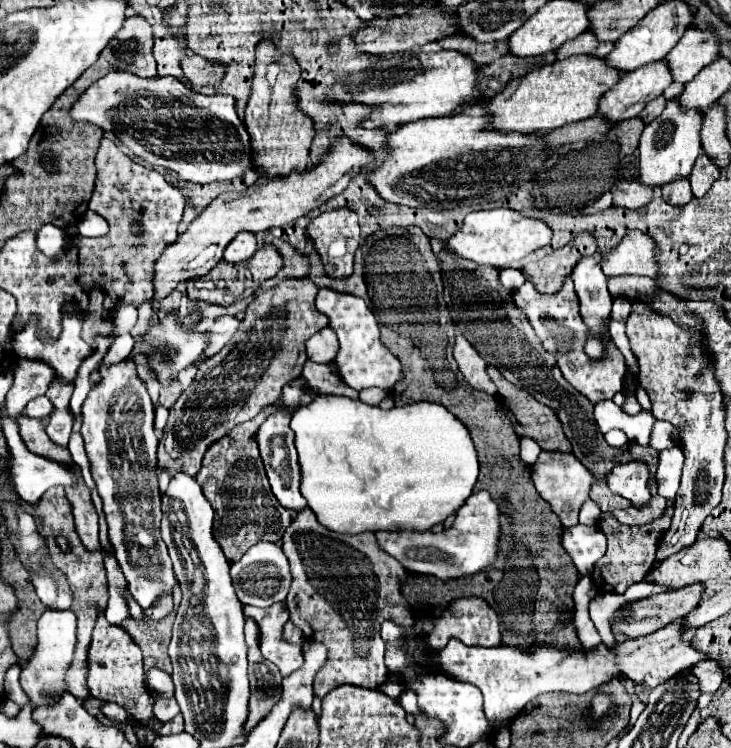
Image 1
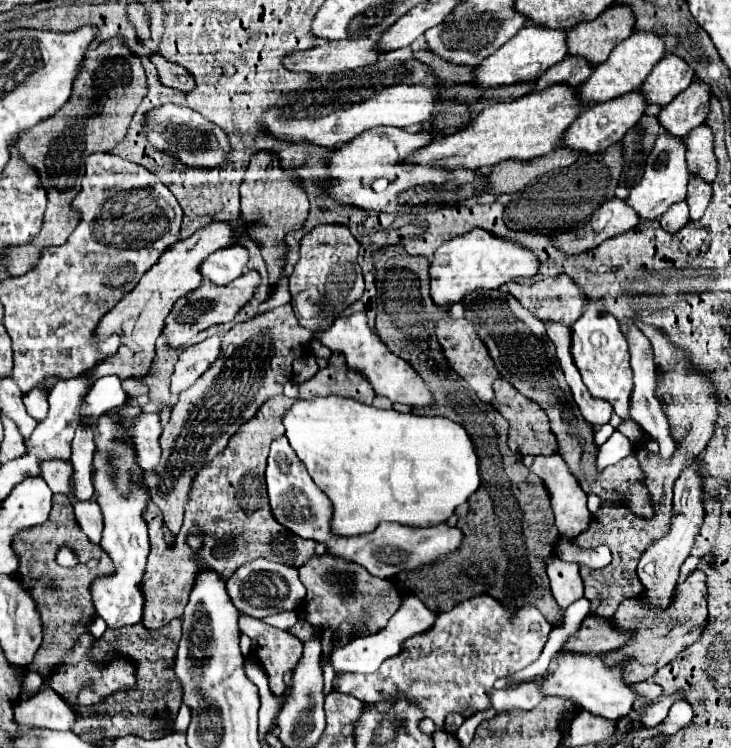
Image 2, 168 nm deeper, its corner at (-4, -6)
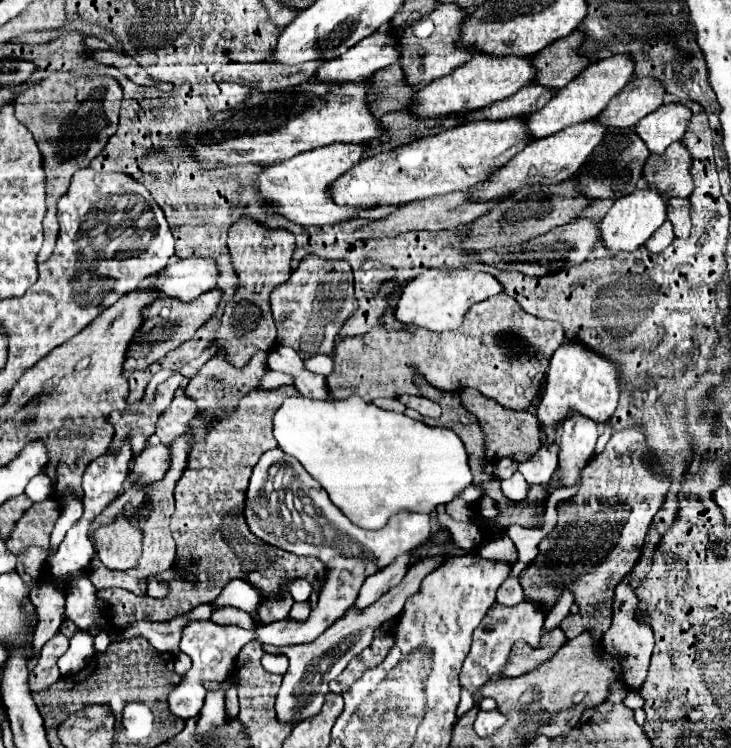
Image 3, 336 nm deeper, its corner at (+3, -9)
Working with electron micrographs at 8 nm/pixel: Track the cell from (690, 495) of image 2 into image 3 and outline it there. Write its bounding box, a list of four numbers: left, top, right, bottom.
[601,580,653,692]

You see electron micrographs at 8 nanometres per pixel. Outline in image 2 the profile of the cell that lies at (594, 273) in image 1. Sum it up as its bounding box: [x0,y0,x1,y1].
[570,301,644,443]

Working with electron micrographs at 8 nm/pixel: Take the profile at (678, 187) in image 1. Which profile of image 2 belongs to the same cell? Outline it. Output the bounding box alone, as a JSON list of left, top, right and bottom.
[660,201,688,233]

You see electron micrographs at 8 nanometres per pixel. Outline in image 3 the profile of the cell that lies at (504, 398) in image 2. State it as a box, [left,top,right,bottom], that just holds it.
[461,388,541,462]

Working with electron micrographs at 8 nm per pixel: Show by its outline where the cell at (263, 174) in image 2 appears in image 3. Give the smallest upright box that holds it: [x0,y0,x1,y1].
[215,216,295,366]

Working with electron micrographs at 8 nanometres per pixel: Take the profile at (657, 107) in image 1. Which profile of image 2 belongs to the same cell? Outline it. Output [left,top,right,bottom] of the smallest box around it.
[620,117,662,189]

